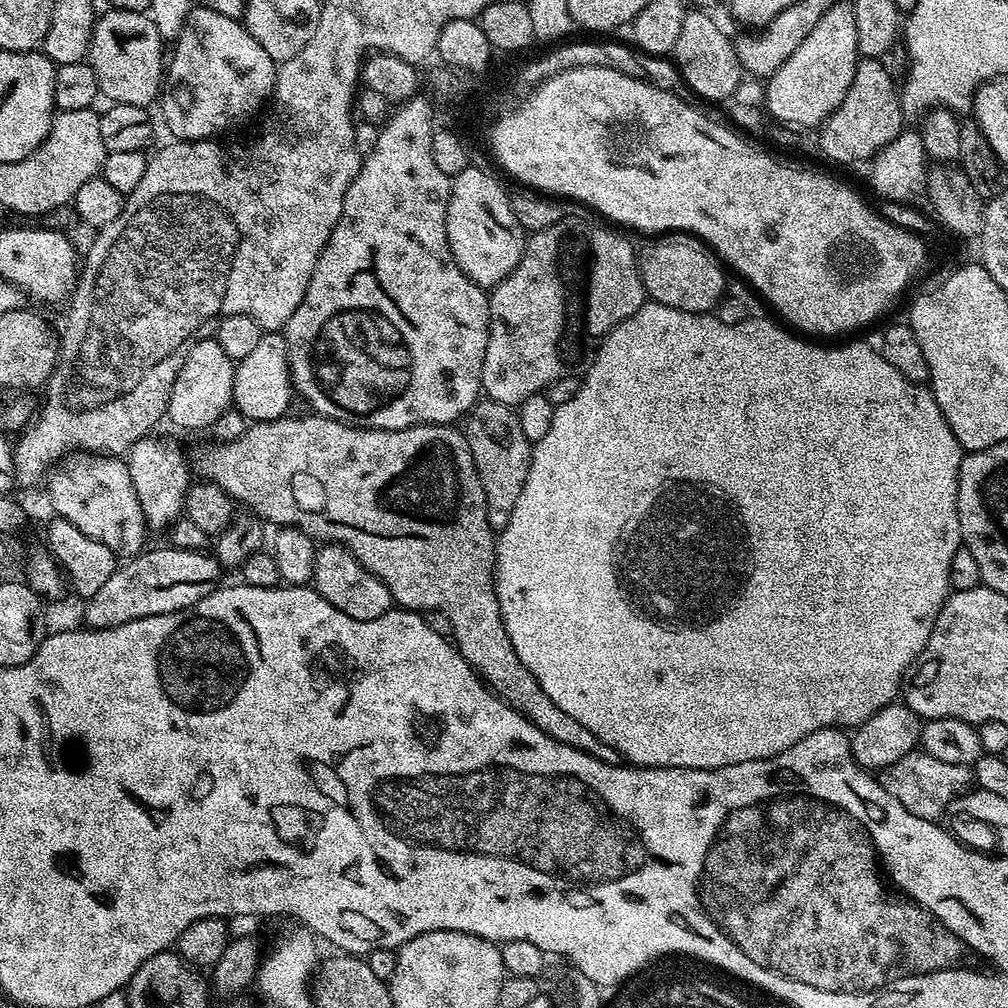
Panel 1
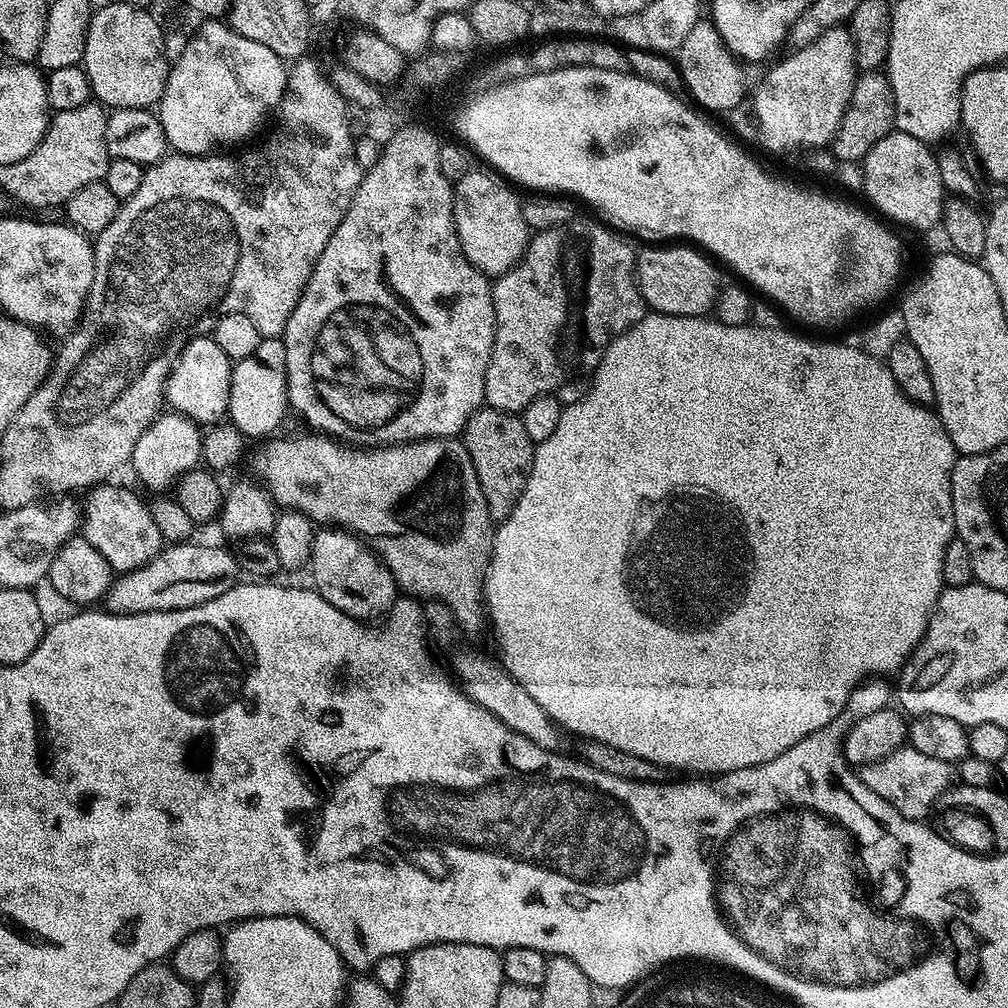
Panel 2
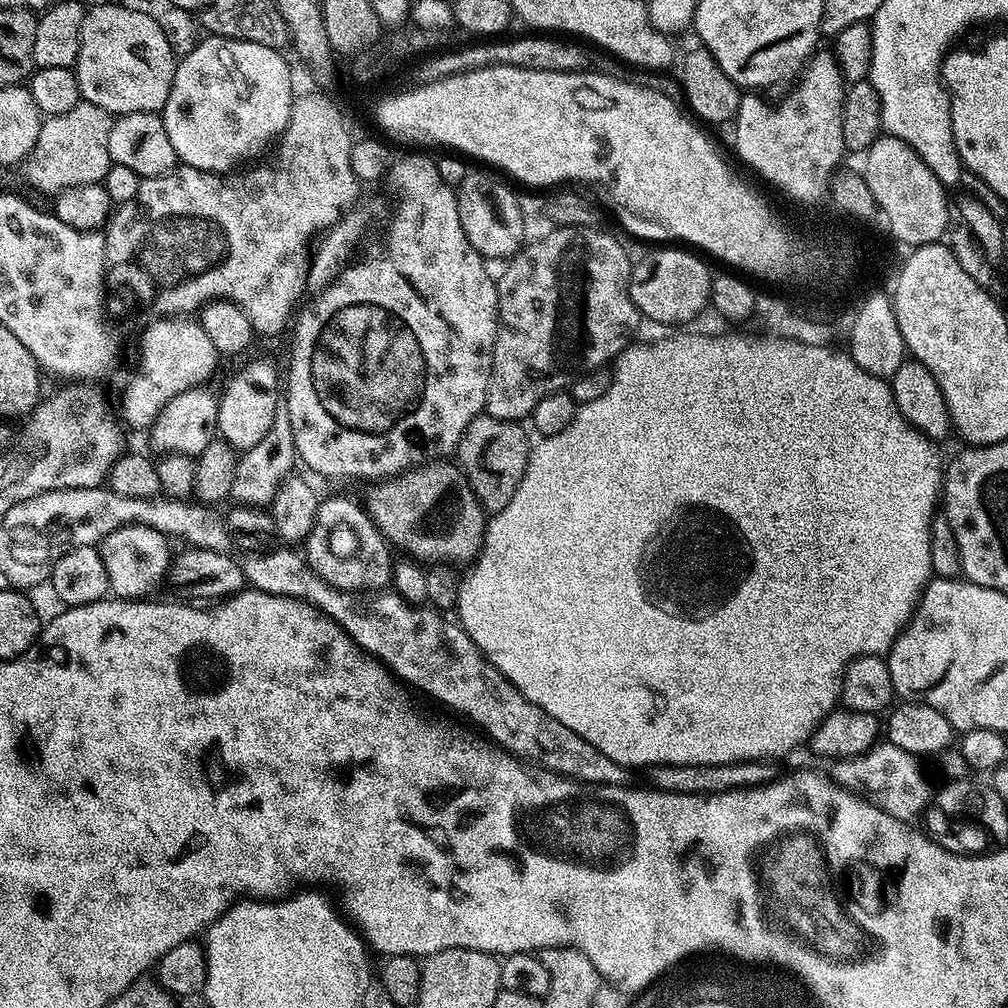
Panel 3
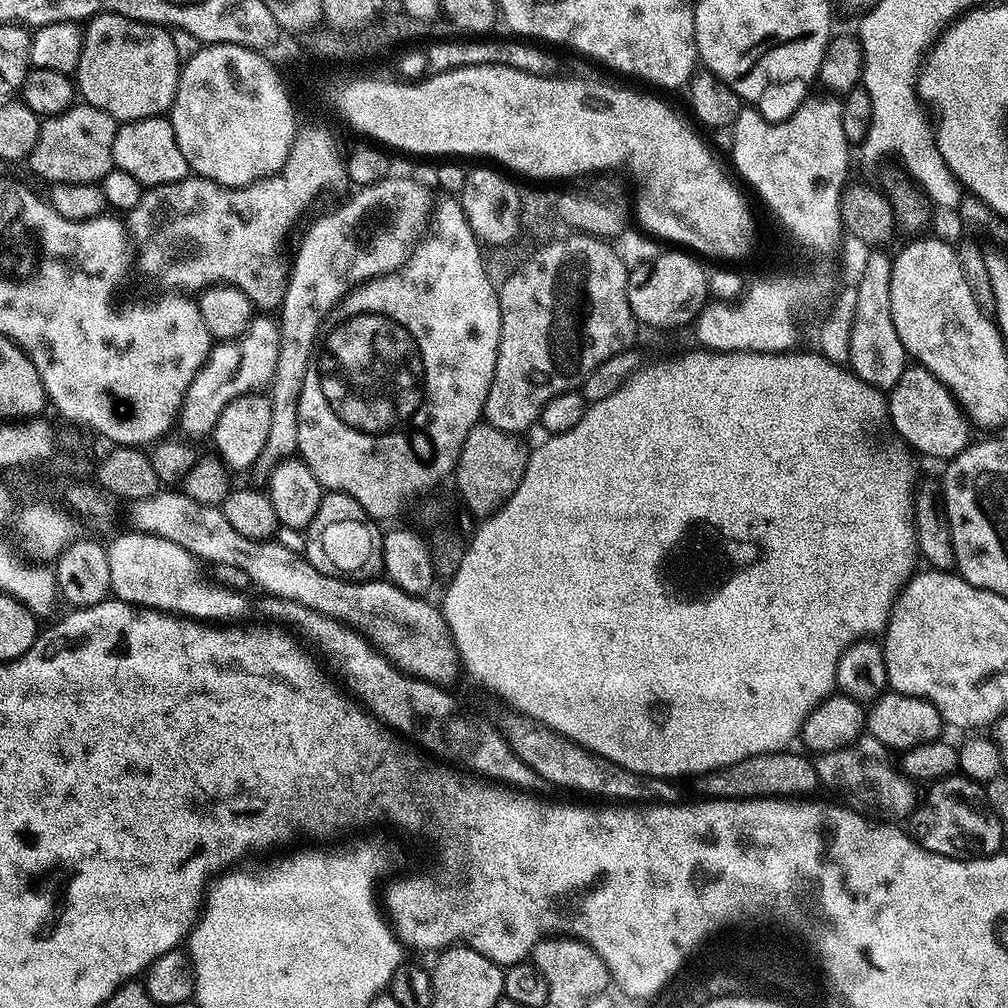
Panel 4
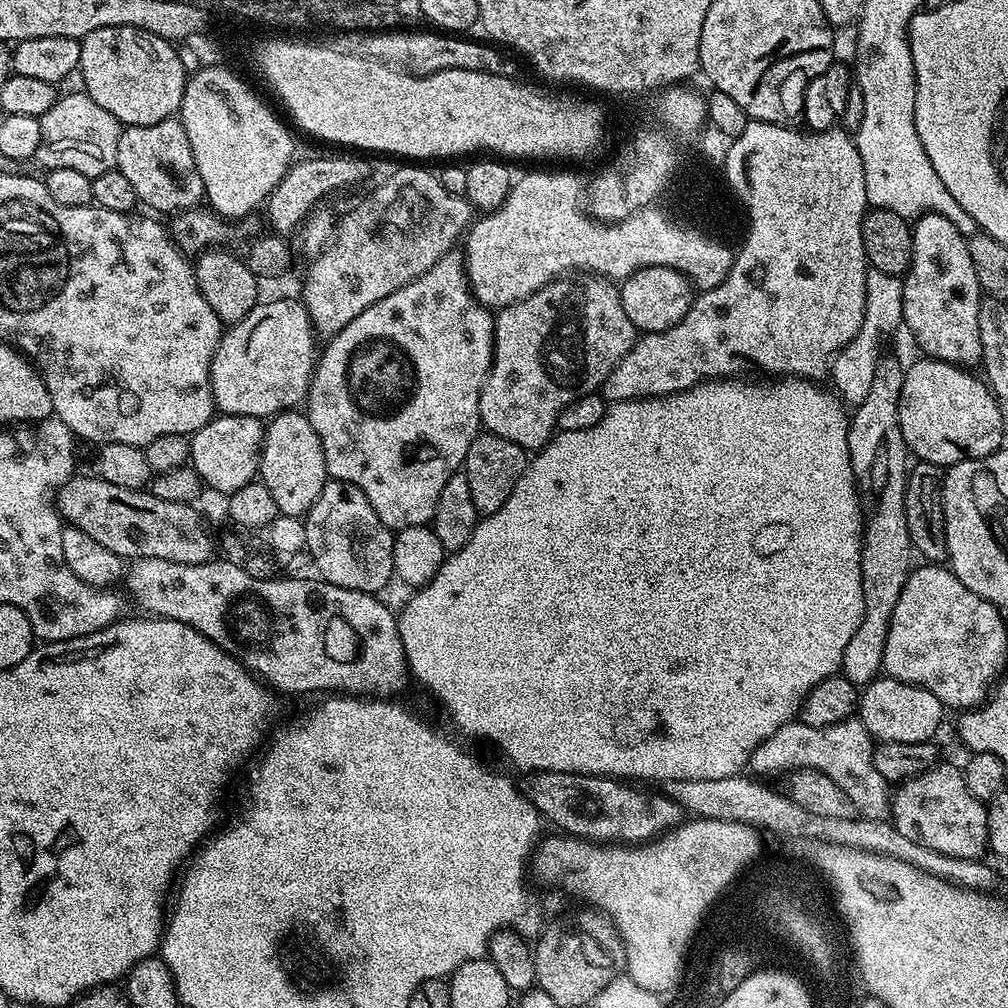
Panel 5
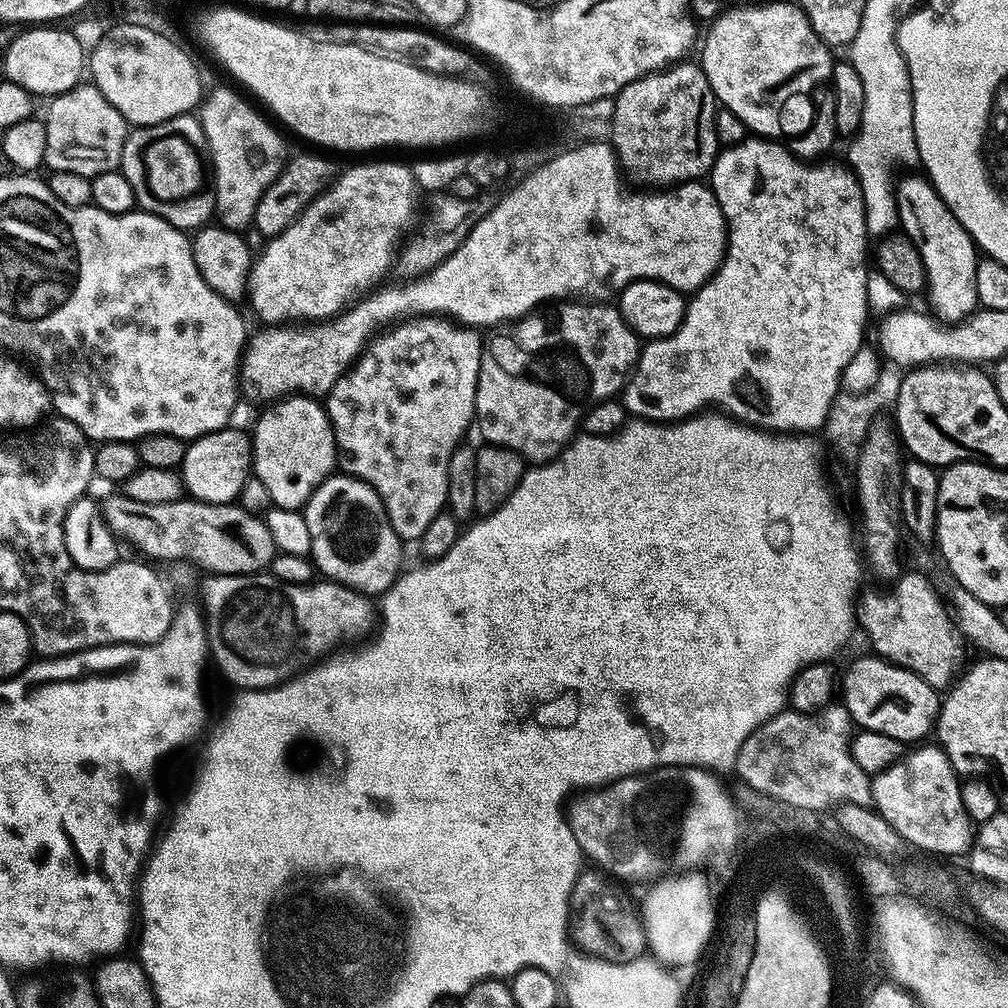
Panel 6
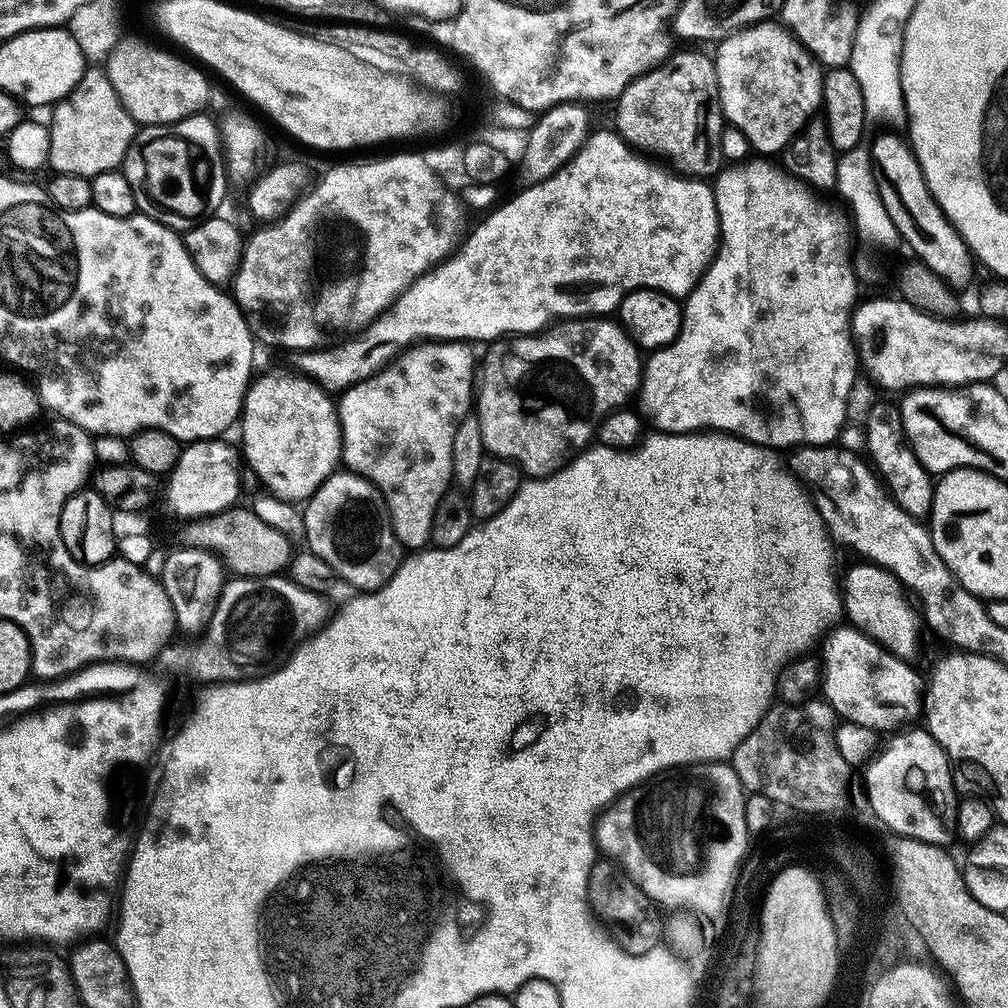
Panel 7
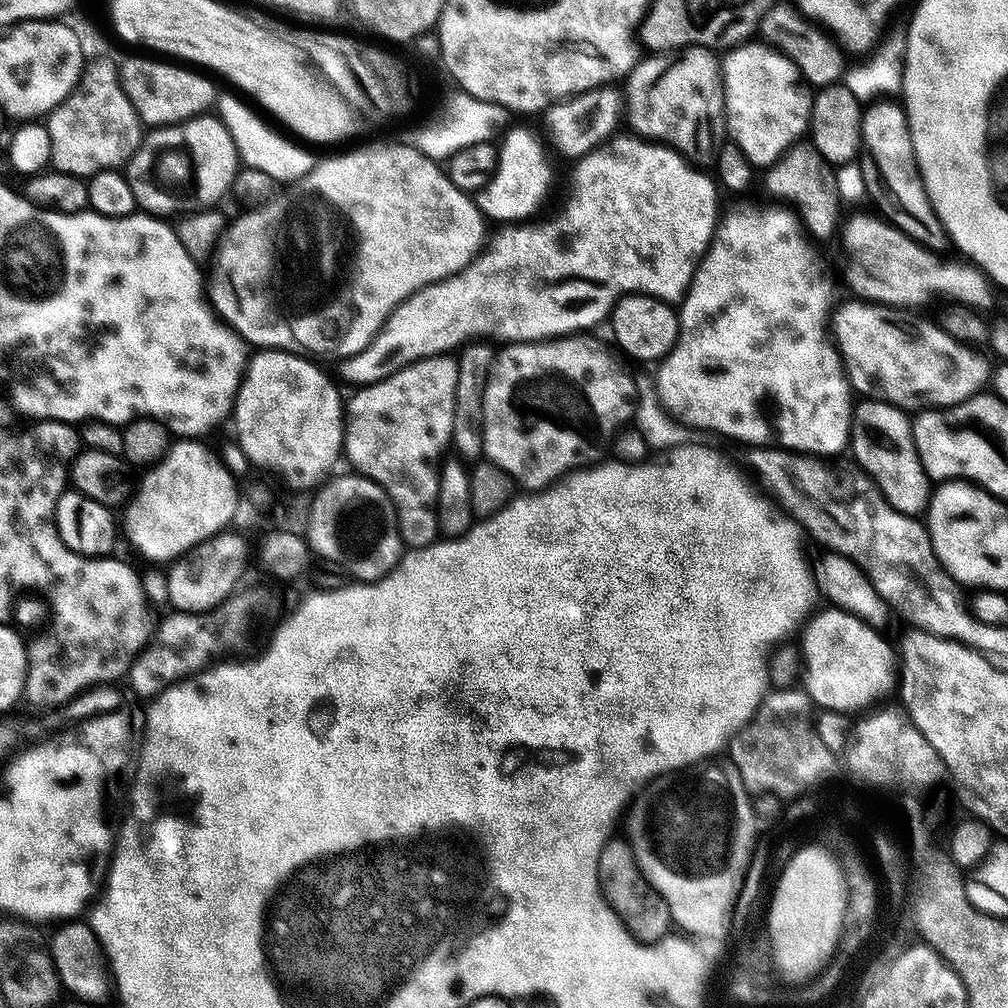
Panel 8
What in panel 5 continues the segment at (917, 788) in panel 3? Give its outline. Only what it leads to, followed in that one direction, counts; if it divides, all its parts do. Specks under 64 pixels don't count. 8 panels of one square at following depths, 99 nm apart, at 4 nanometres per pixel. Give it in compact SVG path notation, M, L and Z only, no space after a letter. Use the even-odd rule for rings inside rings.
M859 718L838 721L825 728L789 722L774 730L748 759L747 767L757 777L772 778L779 772L791 774L797 768L813 768L846 790L857 813L865 820L888 820L892 815L893 785L874 766L874 737Z

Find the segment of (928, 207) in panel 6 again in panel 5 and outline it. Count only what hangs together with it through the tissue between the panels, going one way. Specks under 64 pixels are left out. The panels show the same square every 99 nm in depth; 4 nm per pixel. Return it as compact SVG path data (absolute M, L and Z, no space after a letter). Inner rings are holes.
M926 212L911 225L912 264L903 277L903 323L914 332L925 357L961 366L979 365L982 342L978 334L978 310L982 291L967 250L968 241L958 226L942 214Z

